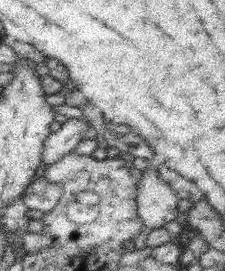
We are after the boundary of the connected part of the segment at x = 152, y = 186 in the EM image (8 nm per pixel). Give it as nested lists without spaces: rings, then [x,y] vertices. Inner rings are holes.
[[[154,163],[141,171],[136,191],[136,214],[145,227],[162,228],[164,223],[177,219],[178,198],[169,185],[159,179]]]

